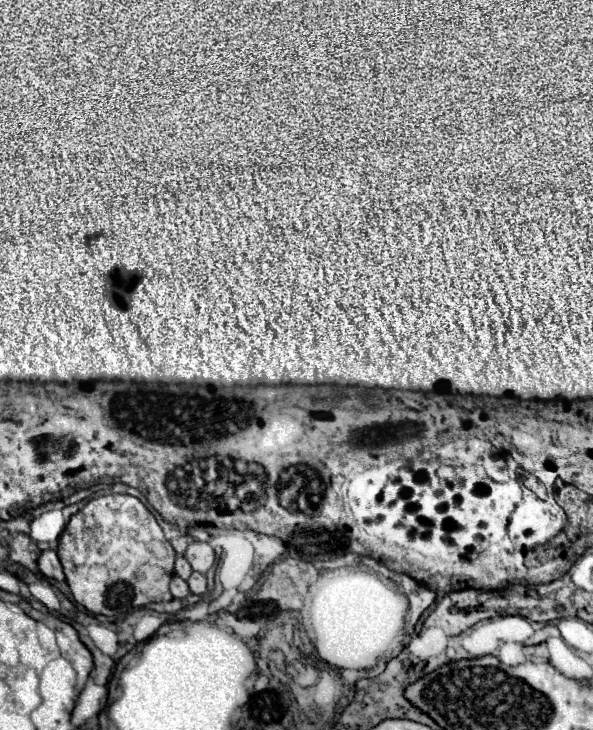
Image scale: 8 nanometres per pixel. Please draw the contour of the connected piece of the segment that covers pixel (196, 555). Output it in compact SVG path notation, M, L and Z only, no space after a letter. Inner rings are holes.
M192 542L184 554L184 558L190 562L192 570L206 574L214 566L214 550L206 542Z

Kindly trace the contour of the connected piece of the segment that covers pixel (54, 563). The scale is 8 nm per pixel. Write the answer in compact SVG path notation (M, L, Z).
M54 550L42 552L42 556L40 556L40 560L38 560L38 568L40 568L40 572L42 572L46 578L64 582L64 570L62 570L62 564L60 564L60 560L58 560L58 556L56 556Z

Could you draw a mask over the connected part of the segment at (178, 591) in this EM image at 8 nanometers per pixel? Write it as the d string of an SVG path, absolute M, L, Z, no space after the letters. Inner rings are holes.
M174 576L174 578L172 578L172 584L170 584L170 594L172 594L174 598L178 598L178 600L184 600L184 598L190 594L188 584L186 584L180 576Z

